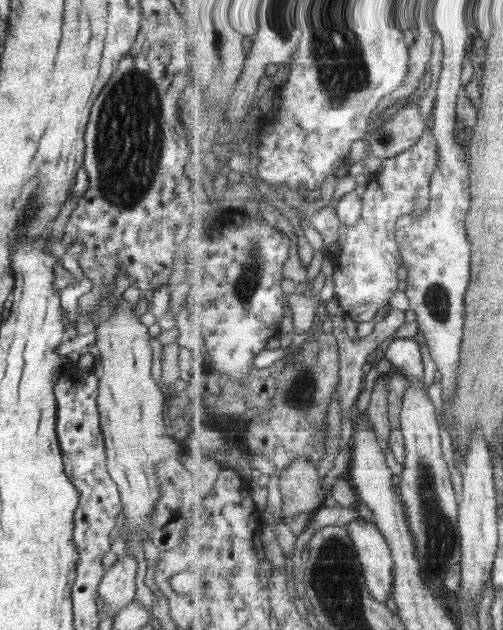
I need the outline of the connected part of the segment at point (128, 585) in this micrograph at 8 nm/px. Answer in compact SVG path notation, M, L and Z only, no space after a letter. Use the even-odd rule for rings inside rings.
M128 555L119 556L118 561L109 570L105 570L97 587L105 609L118 613L134 601L136 571L137 562L134 556Z

